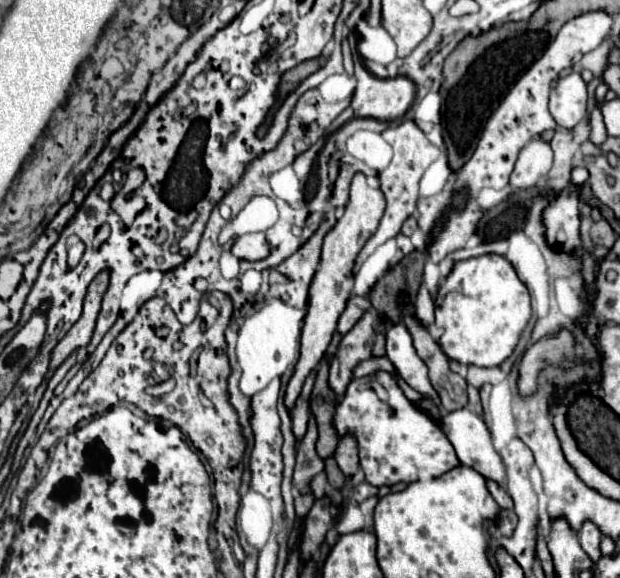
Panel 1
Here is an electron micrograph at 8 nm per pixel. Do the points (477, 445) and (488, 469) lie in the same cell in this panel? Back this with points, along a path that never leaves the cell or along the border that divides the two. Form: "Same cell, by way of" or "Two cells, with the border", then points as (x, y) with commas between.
Same cell, by way of (484, 457)

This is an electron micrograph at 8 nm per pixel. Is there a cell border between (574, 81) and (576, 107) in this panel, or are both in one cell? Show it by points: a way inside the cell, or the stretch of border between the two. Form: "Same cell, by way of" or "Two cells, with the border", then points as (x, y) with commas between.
Same cell, by way of (574, 107)

